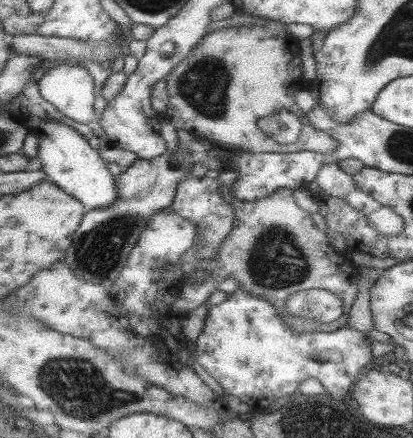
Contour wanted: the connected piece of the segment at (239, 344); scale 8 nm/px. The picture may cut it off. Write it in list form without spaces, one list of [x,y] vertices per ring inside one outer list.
[[[239,287],[225,301],[209,307],[200,335],[194,340],[196,363],[218,382],[237,407],[253,407],[258,401],[276,401],[297,392],[296,388],[306,379],[316,379],[326,390],[324,398],[348,397],[353,383],[369,368],[373,359],[370,340],[366,334],[348,325],[324,333],[313,327],[308,332],[294,332],[288,328],[277,309],[267,301],[249,295]]]

